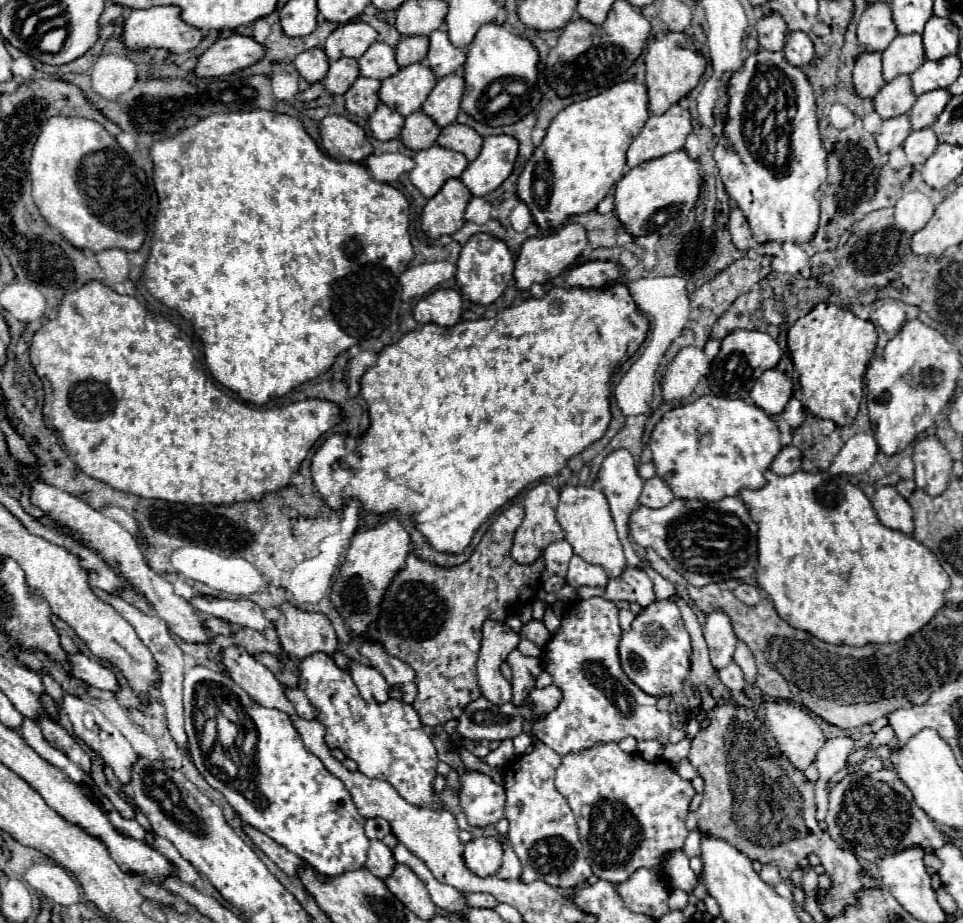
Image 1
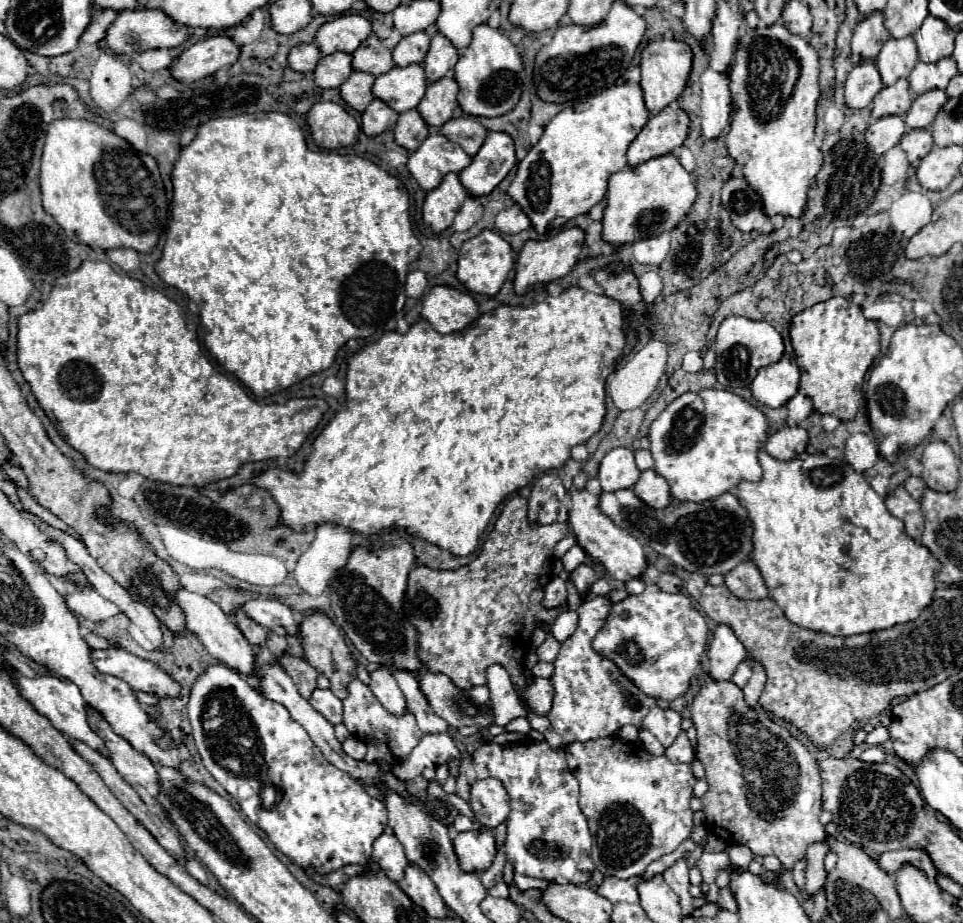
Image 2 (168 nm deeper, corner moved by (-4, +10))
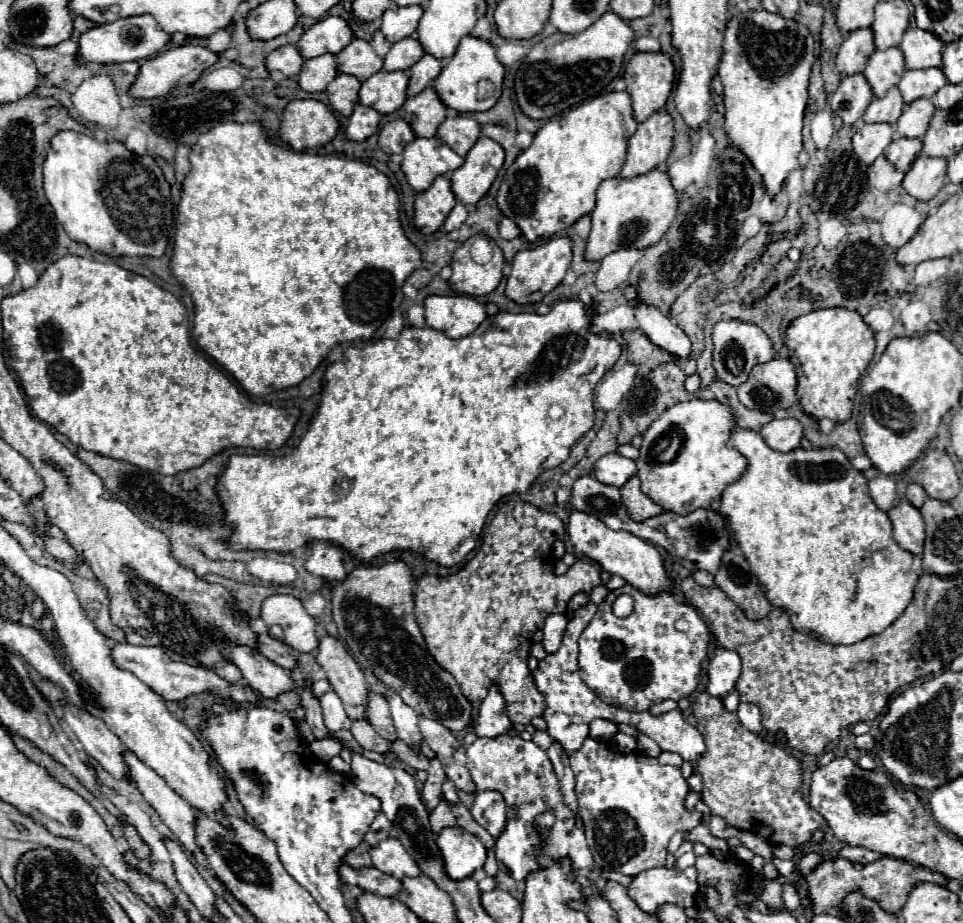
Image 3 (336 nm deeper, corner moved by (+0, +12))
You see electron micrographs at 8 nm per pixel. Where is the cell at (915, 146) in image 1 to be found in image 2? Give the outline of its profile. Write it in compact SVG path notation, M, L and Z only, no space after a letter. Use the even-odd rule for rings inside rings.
M911 129L909 133L903 135L901 143L903 151L907 153L907 159L913 163L913 161L919 161L923 159L931 147L933 147L933 139L931 139L931 131L929 129Z

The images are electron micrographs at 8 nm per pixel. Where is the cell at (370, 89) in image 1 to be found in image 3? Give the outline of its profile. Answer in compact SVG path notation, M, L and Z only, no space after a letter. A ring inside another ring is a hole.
M337 75L331 81L331 109L337 111L343 117L349 117L353 113L353 107L357 103L357 93L359 93L361 81L353 75Z

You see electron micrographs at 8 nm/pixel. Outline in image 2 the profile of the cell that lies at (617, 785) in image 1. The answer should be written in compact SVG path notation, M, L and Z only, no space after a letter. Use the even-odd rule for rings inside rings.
M603 737L585 743L575 741L565 747L565 753L569 771L579 781L579 805L587 817L593 837L593 863L603 875L613 875L619 879L639 877L651 861L671 853L689 837L693 827L693 811L689 801L697 781L689 765L671 763L665 755L651 755L641 745L623 743L619 737Z

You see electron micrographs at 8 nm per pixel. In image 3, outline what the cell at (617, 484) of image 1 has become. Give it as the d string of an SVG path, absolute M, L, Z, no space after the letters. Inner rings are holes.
M609 453L605 457L601 457L595 463L593 469L593 477L597 481L601 481L603 485L613 485L613 487L623 487L627 483L629 477L633 477L637 471L635 461L621 457L617 453Z

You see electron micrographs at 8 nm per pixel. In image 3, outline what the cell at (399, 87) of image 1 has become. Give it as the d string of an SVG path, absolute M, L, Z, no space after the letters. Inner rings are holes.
M379 71L363 81L359 89L359 103L375 109L381 115L397 111L405 103L405 89L409 75L405 71Z

